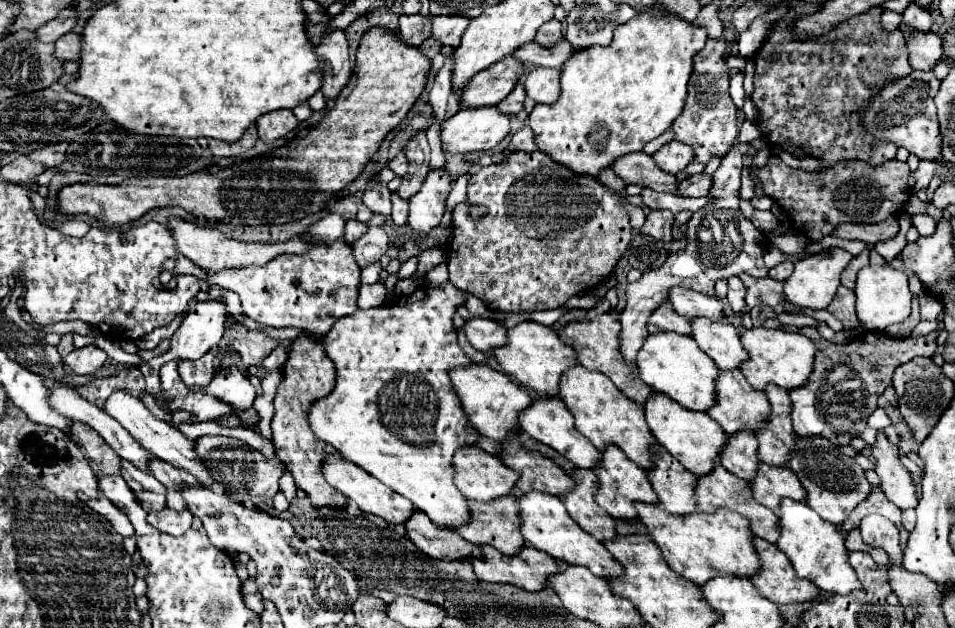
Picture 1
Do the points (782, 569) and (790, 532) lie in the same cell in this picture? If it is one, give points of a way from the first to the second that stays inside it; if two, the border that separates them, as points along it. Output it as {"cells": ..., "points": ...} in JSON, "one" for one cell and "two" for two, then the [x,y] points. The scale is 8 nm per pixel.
{"cells":"two","points":[[776,545],[780,550],[784,551],[789,561],[792,562],[796,574],[800,578],[813,582],[813,585],[816,585],[822,594]]}

